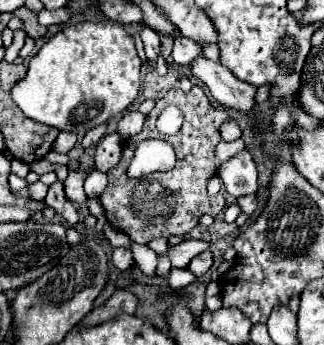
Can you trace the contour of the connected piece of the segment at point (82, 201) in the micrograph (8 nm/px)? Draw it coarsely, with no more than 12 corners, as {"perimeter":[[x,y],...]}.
{"perimeter":[[93,169],[69,172],[65,180],[65,196],[79,206],[87,206],[83,180]]}

